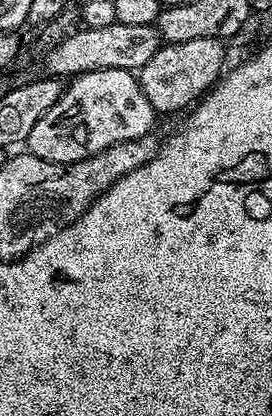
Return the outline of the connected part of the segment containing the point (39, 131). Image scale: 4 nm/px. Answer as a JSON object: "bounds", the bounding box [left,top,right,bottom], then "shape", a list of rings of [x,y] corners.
{"bounds":[27,69,155,165],"shape":[[[96,69],[90,73],[78,73],[64,86],[62,97],[31,129],[27,140],[28,152],[51,163],[70,165],[103,152],[107,147],[124,141],[137,141],[154,132],[155,114],[147,95],[141,90],[141,82],[128,69]]]}

